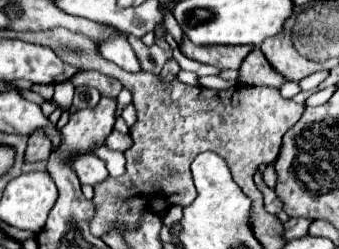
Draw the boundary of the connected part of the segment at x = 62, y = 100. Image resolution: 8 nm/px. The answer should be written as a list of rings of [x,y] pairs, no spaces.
[[[71,81],[57,83],[57,85],[55,85],[53,101],[55,101],[61,109],[67,109],[67,107],[71,105],[71,99],[73,99],[73,83],[71,83]]]

